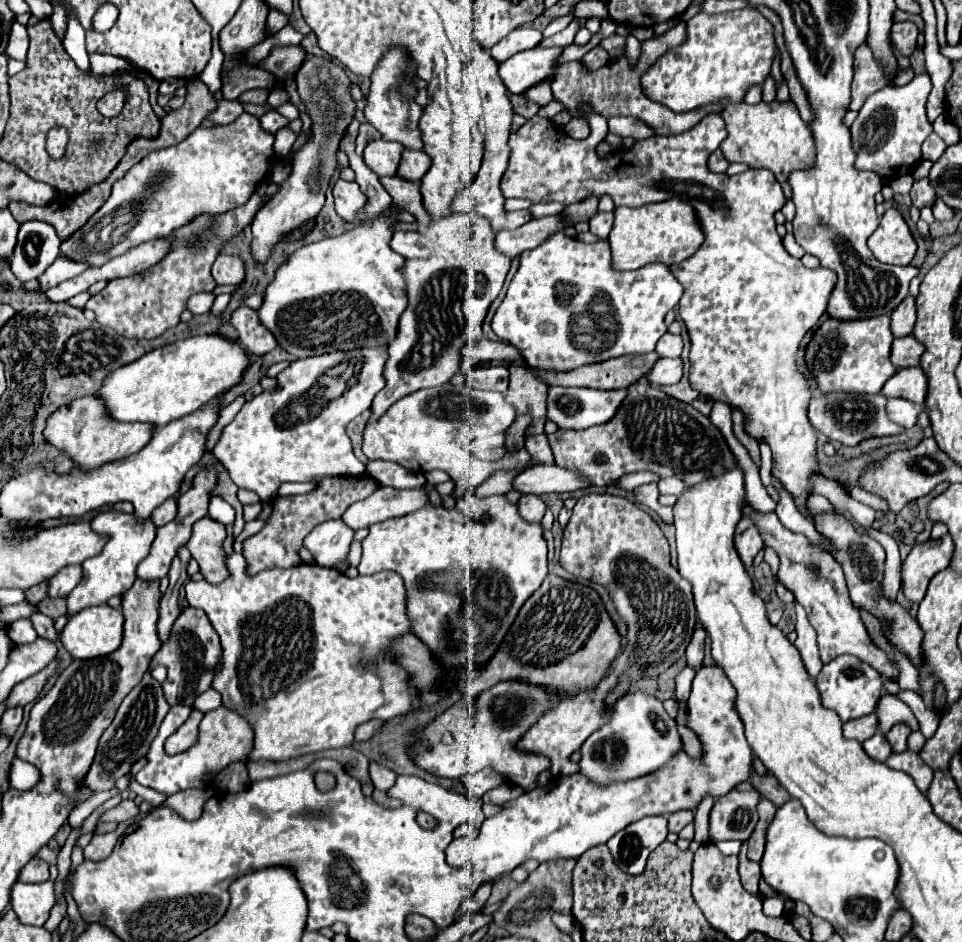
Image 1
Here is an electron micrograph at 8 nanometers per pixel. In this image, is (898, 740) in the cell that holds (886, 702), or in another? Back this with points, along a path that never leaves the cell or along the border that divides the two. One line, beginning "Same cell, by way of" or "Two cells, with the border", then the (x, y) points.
Two cells, with the border (885, 735), (895, 724), (898, 723), (907, 724), (907, 726), (911, 728), (912, 732)

